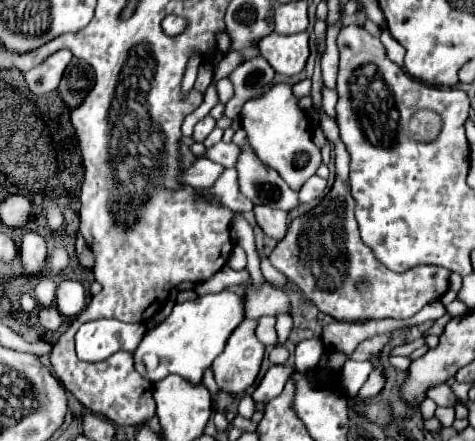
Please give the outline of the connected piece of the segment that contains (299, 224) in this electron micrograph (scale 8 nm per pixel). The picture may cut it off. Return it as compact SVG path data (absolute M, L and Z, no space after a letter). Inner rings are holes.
M312 104L318 114L320 128L324 136L334 144L336 152L336 182L328 196L310 212L298 216L288 226L286 238L270 254L274 268L286 274L320 312L332 316L334 320L358 322L358 320L378 320L378 318L412 318L424 304L440 300L448 290L448 270L440 266L416 266L406 272L388 270L372 250L362 242L358 224L354 218L354 198L348 184L348 152L338 138L338 124L330 118L322 106Z

